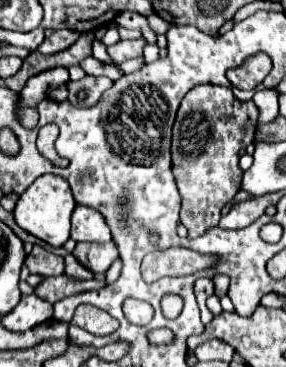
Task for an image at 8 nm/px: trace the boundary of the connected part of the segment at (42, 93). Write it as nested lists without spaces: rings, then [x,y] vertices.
[[[51,68],[51,70],[39,72],[37,76],[27,80],[25,88],[21,90],[21,100],[19,100],[19,108],[23,108],[23,110],[19,110],[23,126],[37,126],[39,116],[37,116],[35,104],[49,96],[51,86],[57,88],[63,82],[69,82],[67,68]]]

